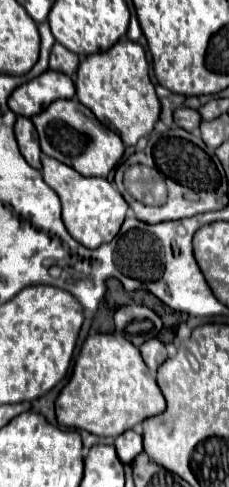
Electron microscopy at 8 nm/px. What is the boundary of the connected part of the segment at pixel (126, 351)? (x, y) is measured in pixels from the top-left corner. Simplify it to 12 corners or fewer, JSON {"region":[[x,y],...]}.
{"region":[[83,342],[61,426],[113,438],[163,410],[139,348]]}

